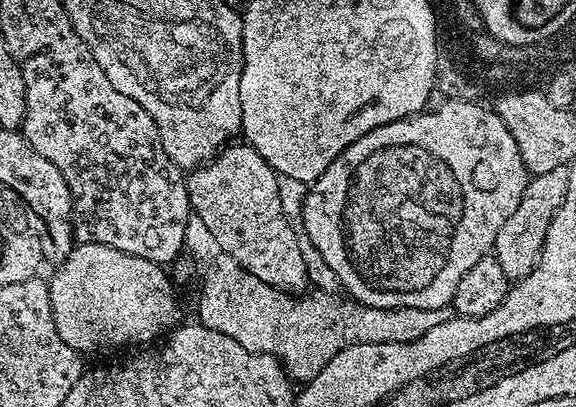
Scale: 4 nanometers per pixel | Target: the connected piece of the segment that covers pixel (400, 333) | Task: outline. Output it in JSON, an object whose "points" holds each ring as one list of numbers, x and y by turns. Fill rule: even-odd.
{"points":[[190,215,188,226,184,226,184,238,186,239,185,251,194,255,198,263,198,272,202,275,202,293,198,296,197,323,208,326,222,334,228,334,230,338,236,338,242,346,253,352,266,352,269,356,275,356,286,369,286,375,294,382,310,380,340,350,344,350,353,344,379,344,380,342,412,342,432,326,440,326,440,322,451,319,452,312,449,307,436,310,420,310,419,308,373,308,367,304,359,304,353,298,347,298,339,293,326,293,317,290,307,291,305,294,294,295,282,292,276,286,270,286,268,282,260,282,256,274,248,274,234,261,224,250,220,250,220,242,216,242,215,236,204,226,204,221,196,215]]}

